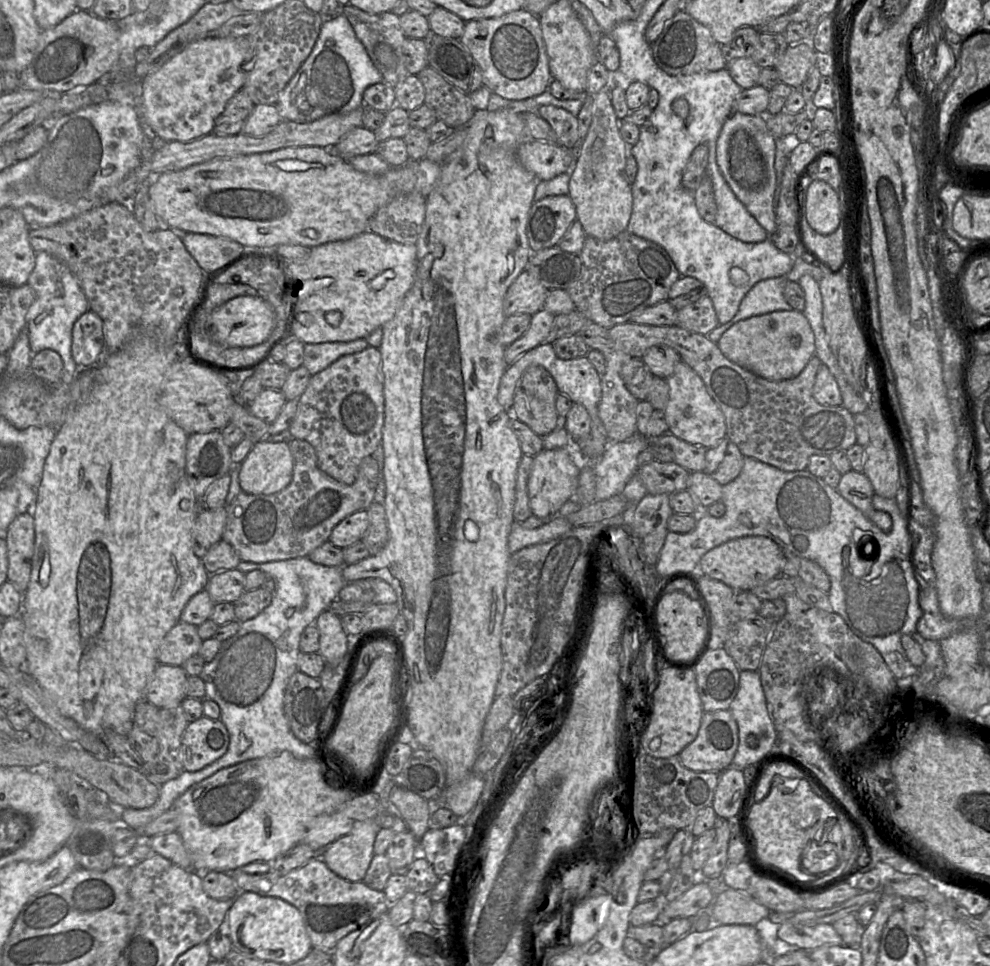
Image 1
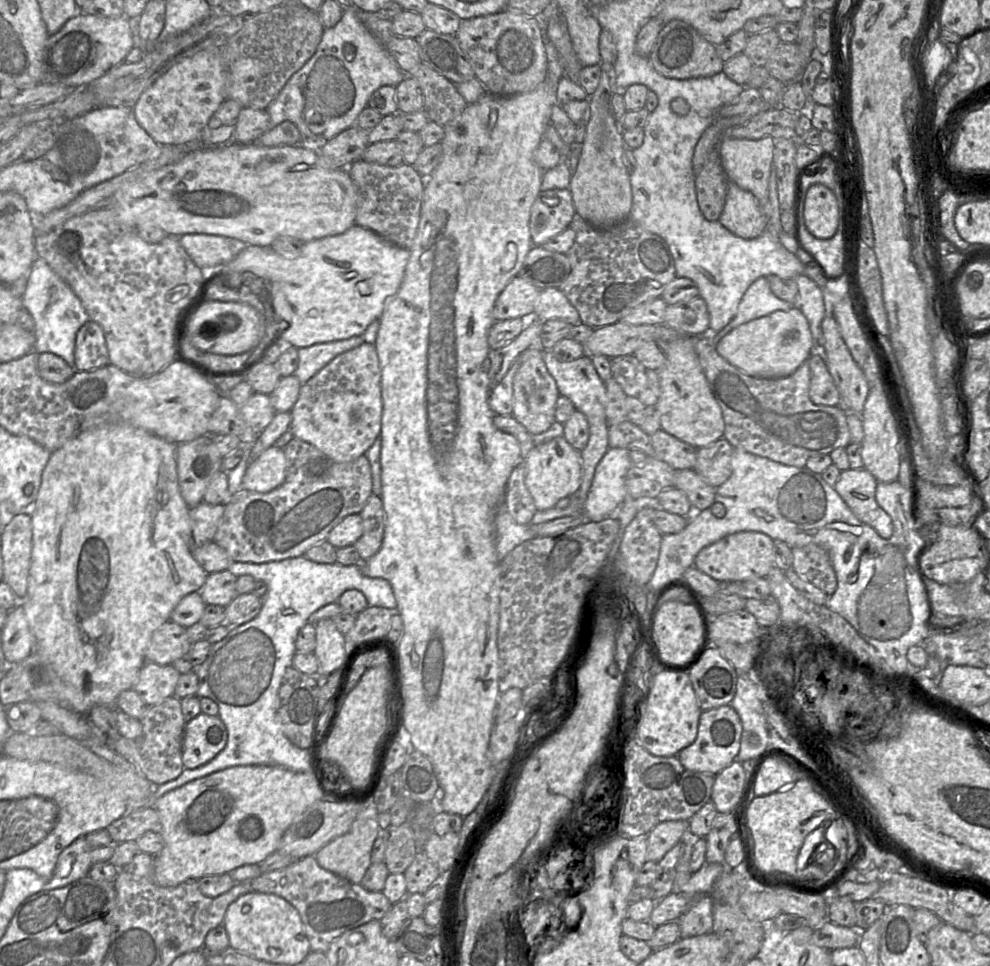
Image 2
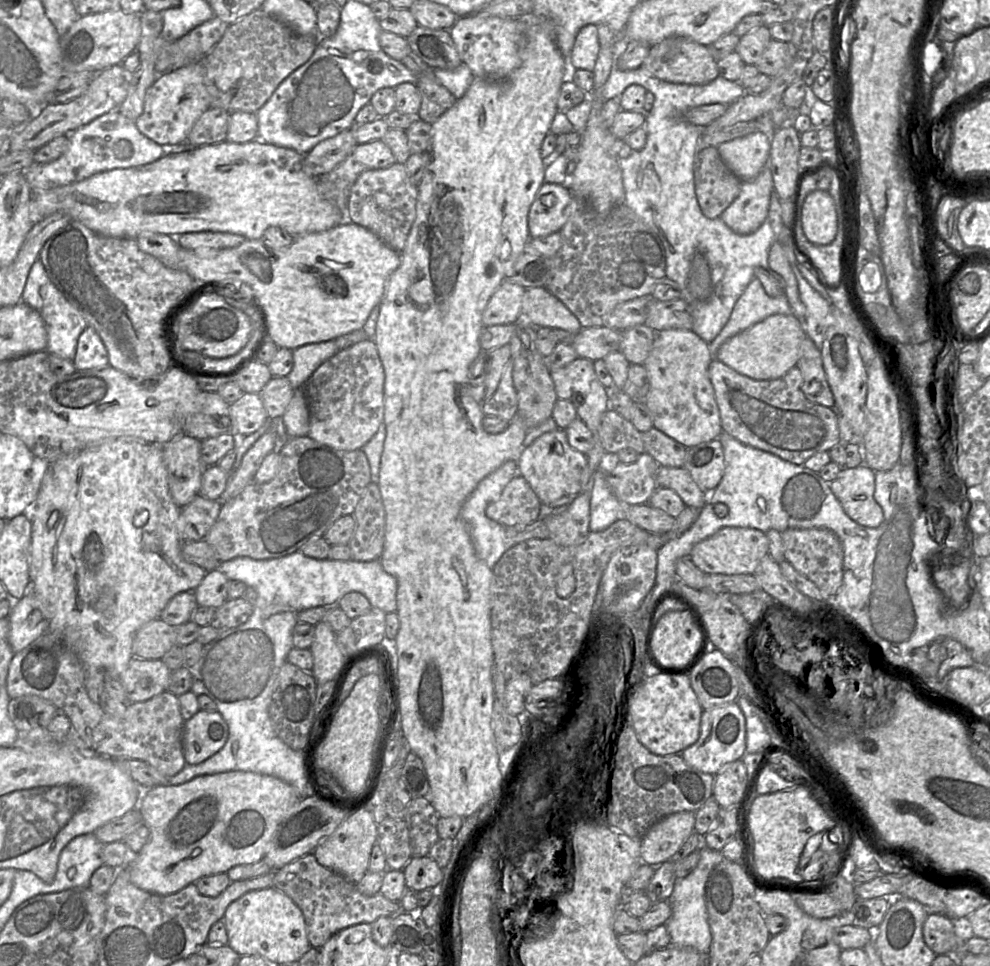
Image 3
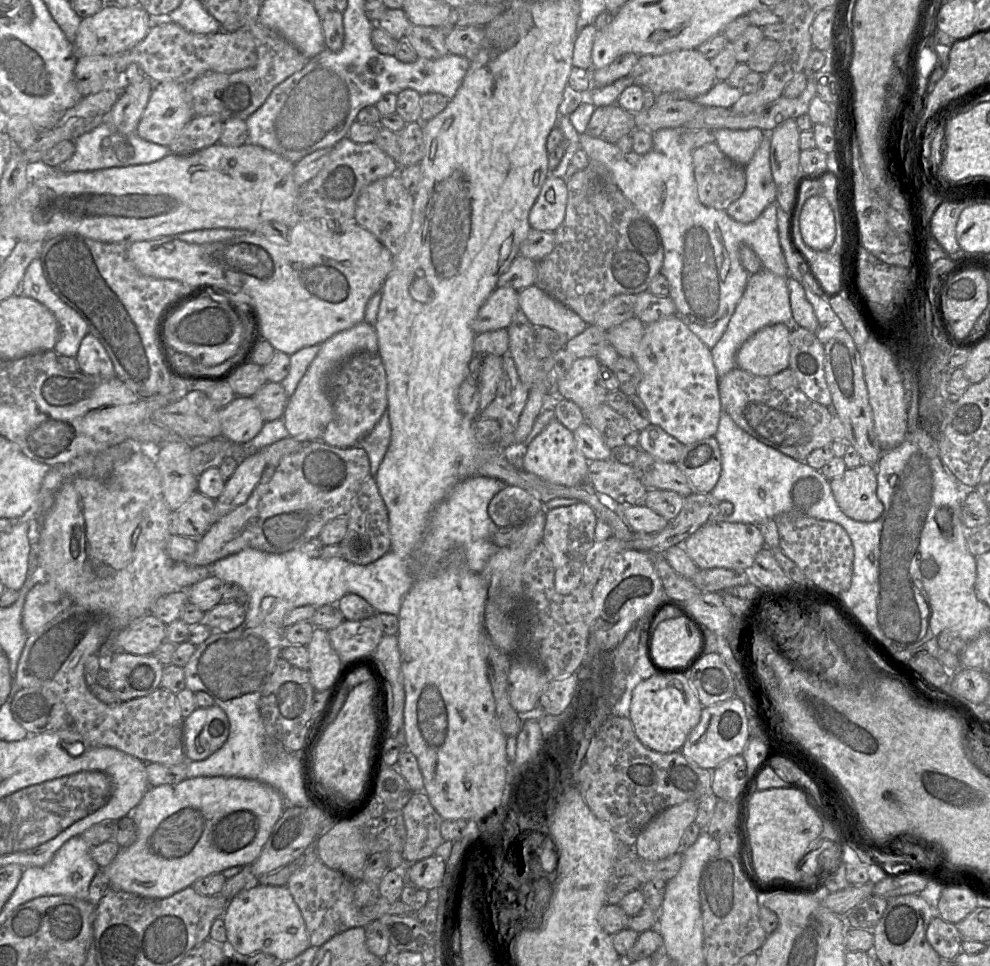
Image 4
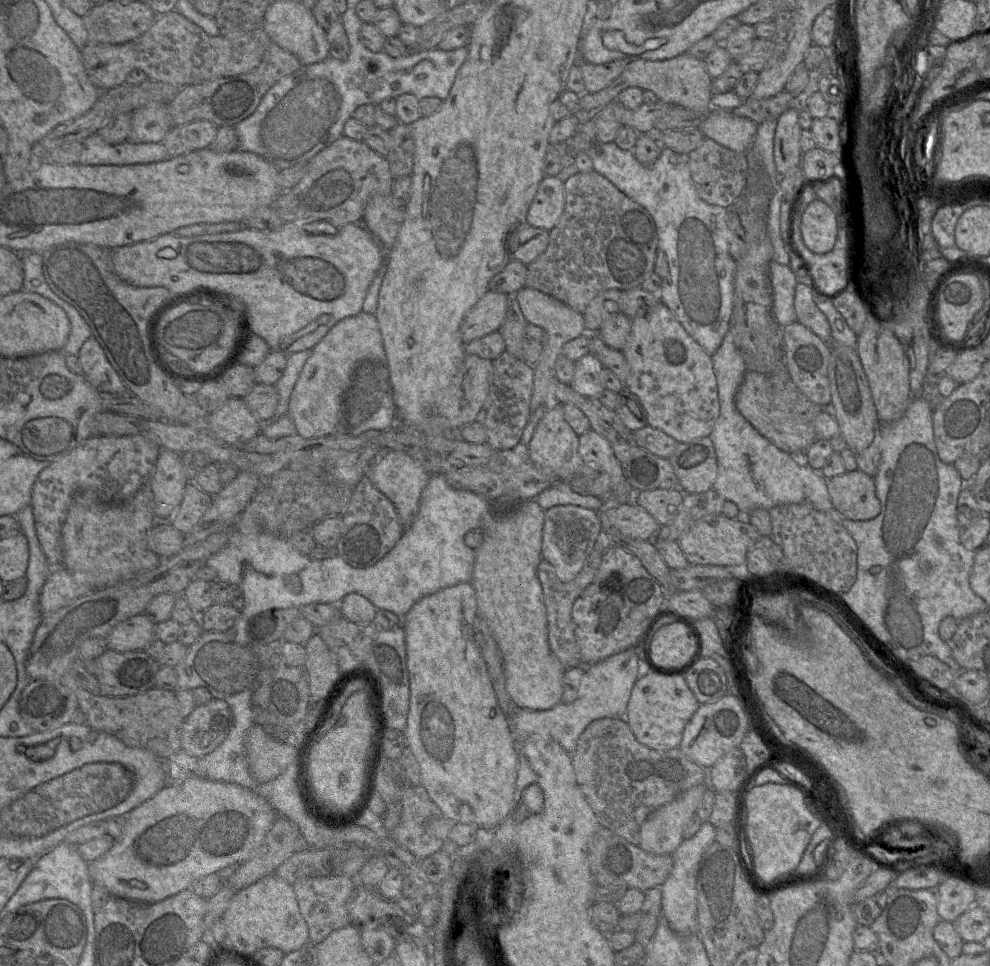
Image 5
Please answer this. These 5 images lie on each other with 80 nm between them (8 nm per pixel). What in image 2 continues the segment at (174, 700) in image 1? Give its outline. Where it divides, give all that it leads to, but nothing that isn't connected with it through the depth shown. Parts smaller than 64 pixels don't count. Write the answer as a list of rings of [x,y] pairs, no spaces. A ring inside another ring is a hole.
[[[147,661],[133,686],[148,706],[157,705],[174,695],[180,673],[172,665]]]

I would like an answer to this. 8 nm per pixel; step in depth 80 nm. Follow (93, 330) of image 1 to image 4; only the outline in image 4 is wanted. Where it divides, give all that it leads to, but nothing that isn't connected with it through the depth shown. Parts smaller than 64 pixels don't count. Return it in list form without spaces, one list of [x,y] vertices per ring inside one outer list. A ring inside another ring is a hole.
[[[90,332],[82,339],[77,356],[80,371],[99,378],[116,376],[114,365],[102,343]]]

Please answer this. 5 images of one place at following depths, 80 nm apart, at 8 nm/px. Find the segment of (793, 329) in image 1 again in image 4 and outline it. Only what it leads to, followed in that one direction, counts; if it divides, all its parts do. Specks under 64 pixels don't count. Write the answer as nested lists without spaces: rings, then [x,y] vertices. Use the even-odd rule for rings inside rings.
[[[778,323],[766,326],[756,332],[739,348],[736,354],[736,367],[757,376],[772,376],[789,367],[790,331],[796,325]]]

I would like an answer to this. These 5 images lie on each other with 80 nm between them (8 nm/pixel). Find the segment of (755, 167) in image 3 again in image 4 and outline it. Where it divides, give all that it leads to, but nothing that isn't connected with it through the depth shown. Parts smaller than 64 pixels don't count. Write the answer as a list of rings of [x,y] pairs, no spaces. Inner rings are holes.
[[[759,128],[748,130],[717,129],[714,131],[720,150],[732,161],[746,166],[760,146],[764,132]]]

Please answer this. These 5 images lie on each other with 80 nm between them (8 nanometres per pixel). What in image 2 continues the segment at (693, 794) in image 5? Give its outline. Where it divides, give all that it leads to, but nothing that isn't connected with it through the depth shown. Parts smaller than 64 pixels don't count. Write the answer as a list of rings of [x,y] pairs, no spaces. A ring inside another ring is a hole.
[[[671,820],[656,825],[647,834],[647,861],[659,862],[678,842],[688,836],[689,821]]]

